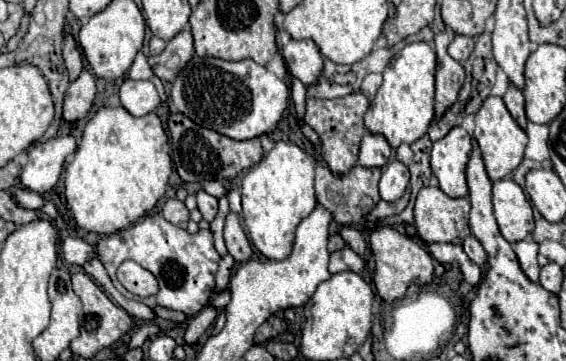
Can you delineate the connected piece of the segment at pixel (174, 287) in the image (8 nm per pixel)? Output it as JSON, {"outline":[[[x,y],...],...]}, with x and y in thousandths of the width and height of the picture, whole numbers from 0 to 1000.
{"outline":[[[279,593],[254,598],[233,626],[180,654],[180,665],[170,676],[170,698],[177,726],[184,731],[187,753],[194,759],[201,792],[223,820],[237,825],[205,770],[205,748],[219,720],[237,720],[261,753],[269,753],[279,776],[279,809],[261,831],[254,825],[251,837],[261,842],[265,853],[272,848],[290,848],[300,859],[318,859],[329,875],[346,875],[360,842],[367,842],[375,803],[378,803],[378,759],[385,748],[389,704],[378,687],[378,659],[371,637],[353,637],[350,648],[332,648],[322,632],[311,632],[297,609],[290,609]]]}

